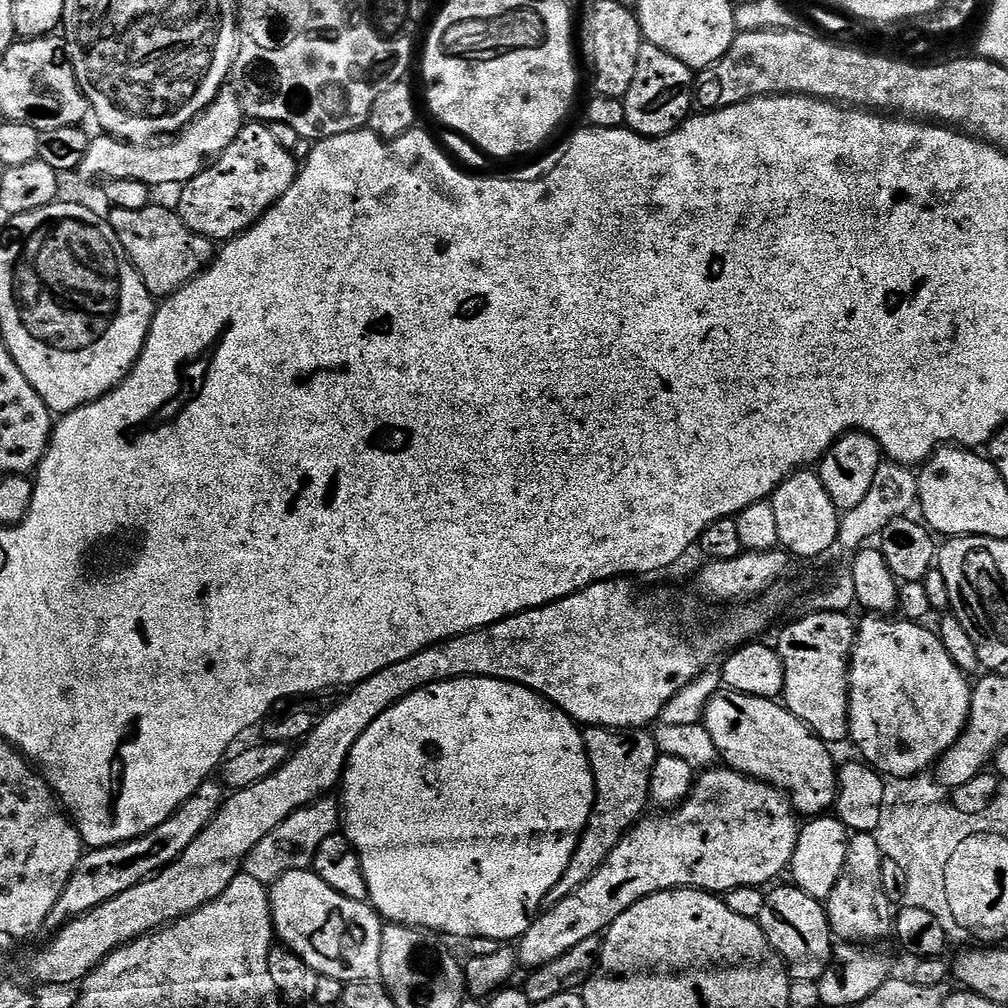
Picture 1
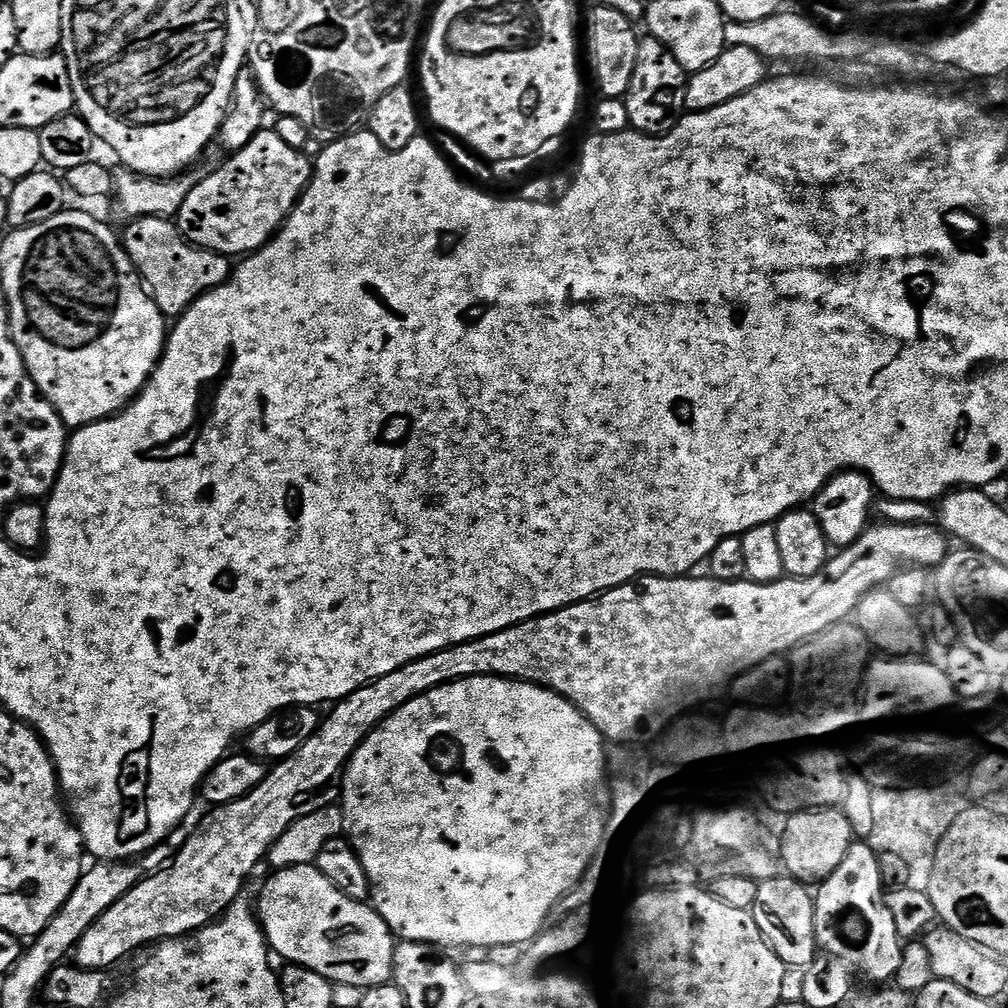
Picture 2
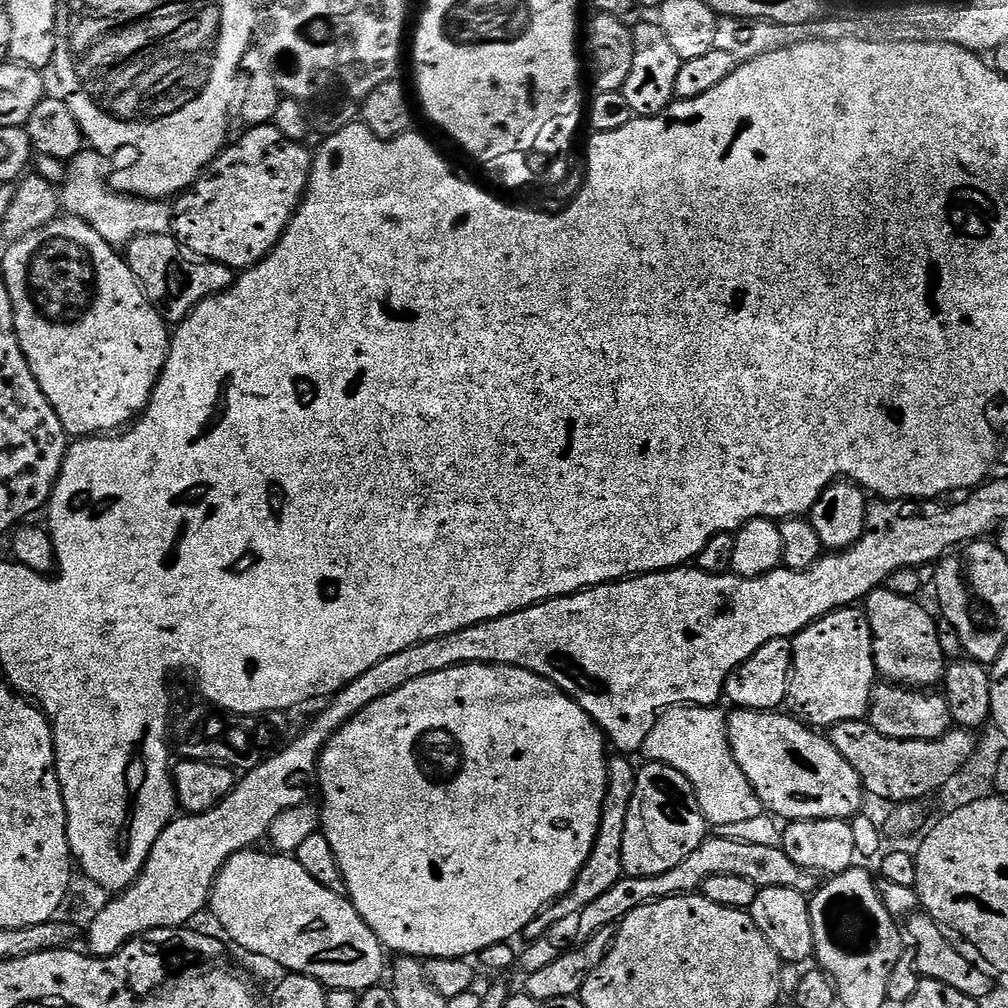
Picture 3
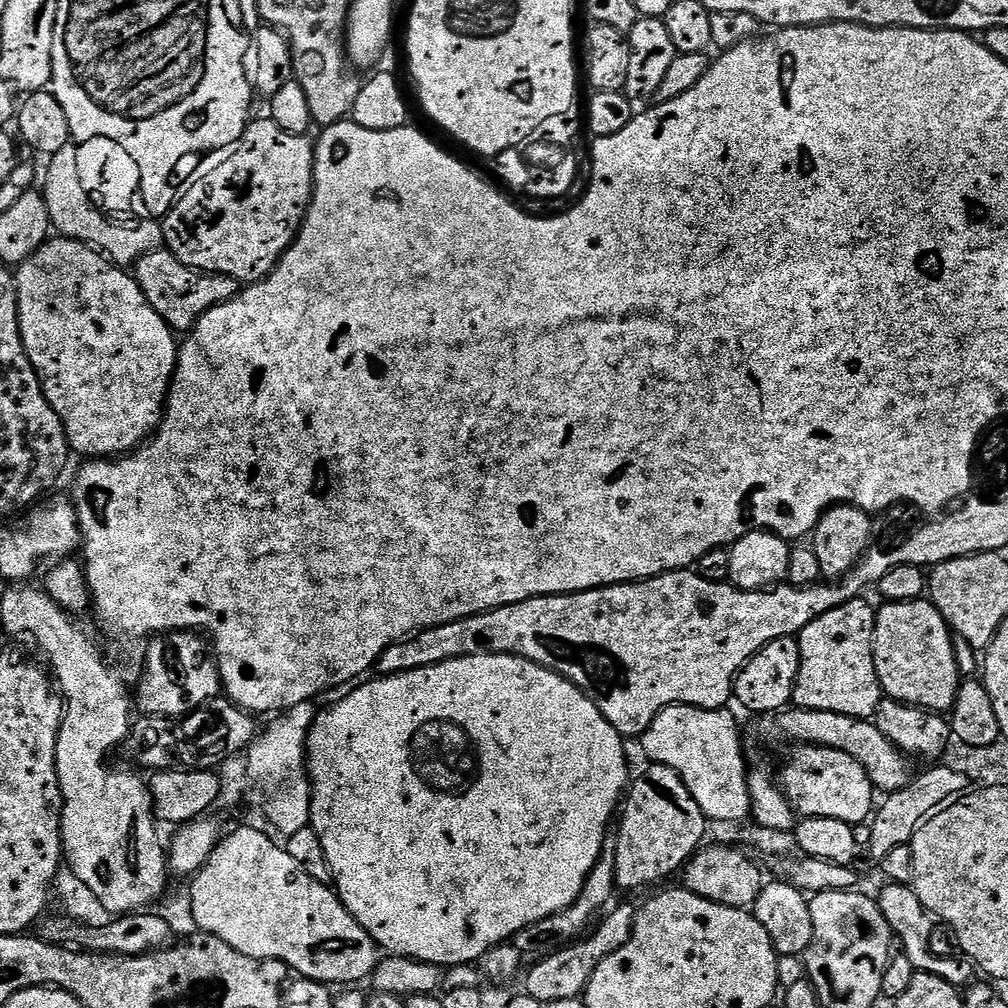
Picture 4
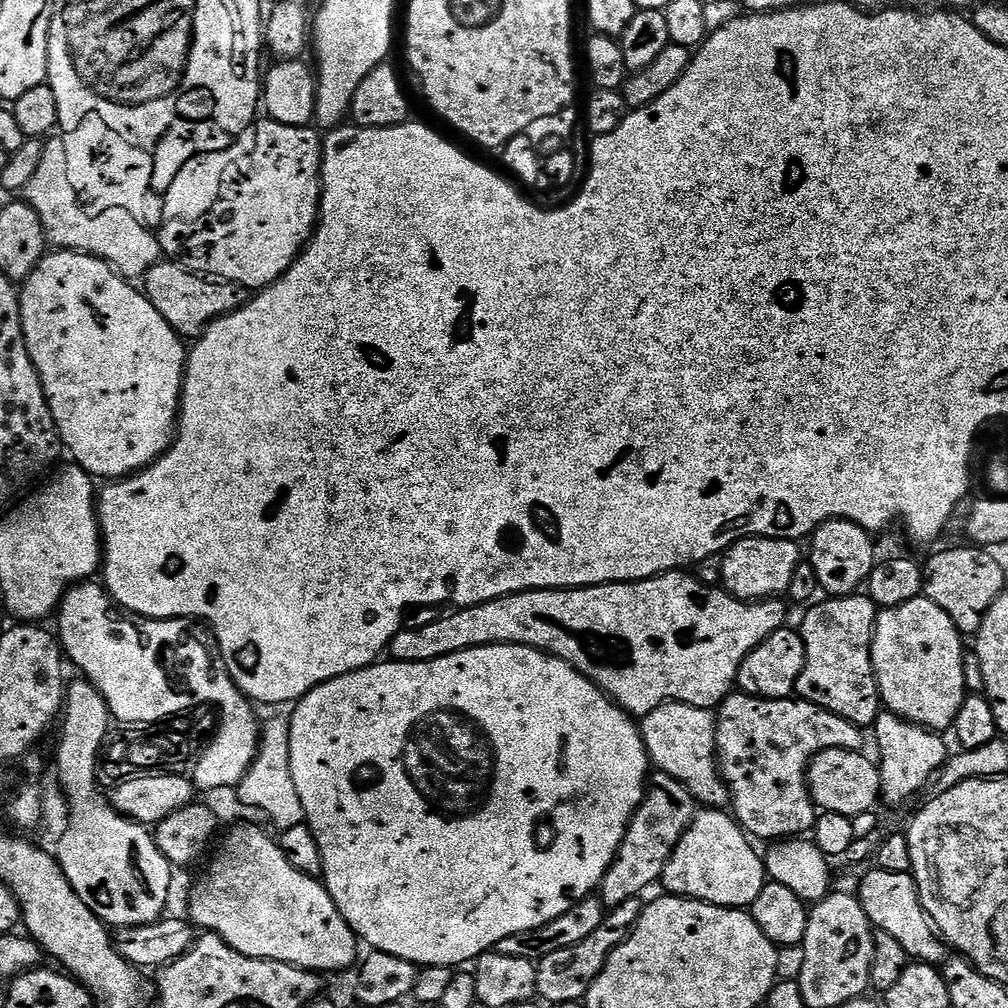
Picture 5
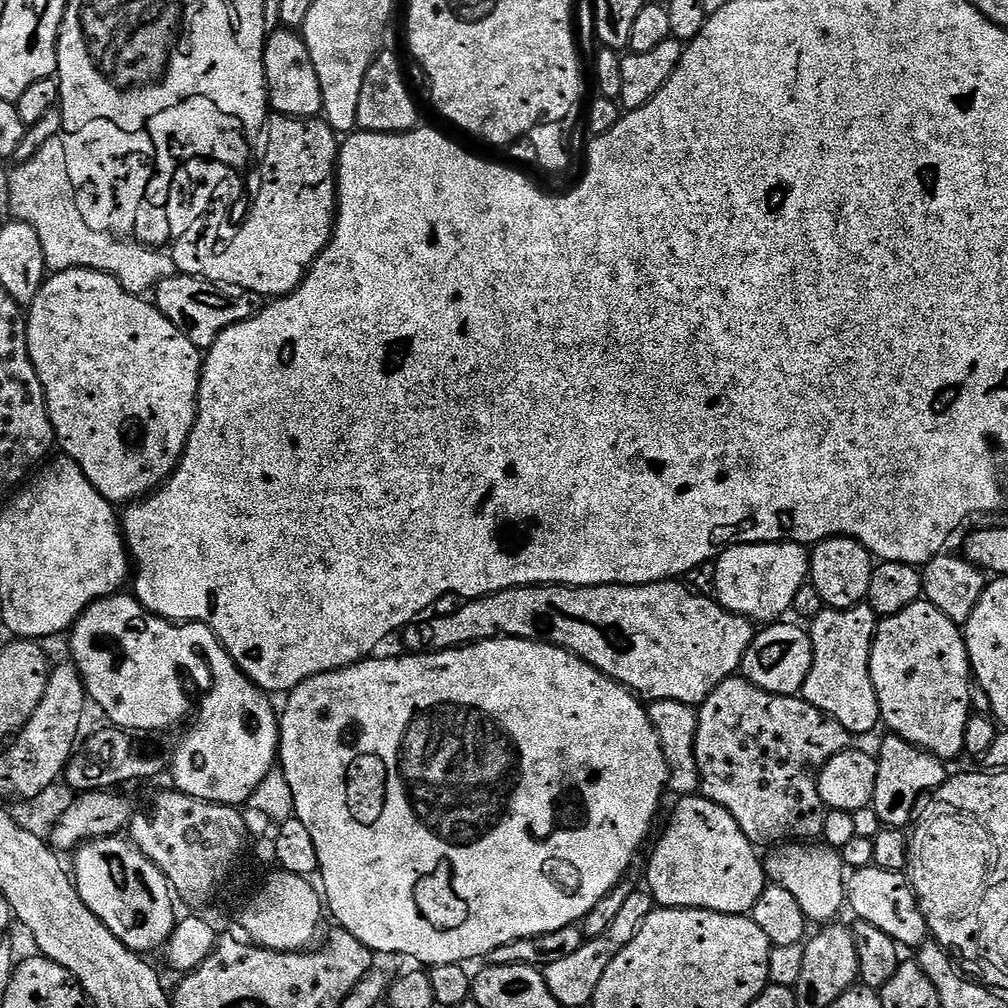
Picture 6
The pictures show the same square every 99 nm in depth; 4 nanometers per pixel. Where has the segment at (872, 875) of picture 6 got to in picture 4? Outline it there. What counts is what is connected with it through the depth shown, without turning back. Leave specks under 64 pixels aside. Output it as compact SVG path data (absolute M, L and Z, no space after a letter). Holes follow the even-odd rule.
M891 882L885 883L883 886L885 888L881 890L880 896L878 895L880 909L886 922L890 922L893 937L898 941L906 958L910 958L915 971L938 974L938 978L946 978L946 982L957 986L967 985L973 979L973 977L971 978L972 972L974 973L973 965L967 959L955 960L952 956L935 956L932 953L932 924L934 925L934 920L922 906L915 888Z

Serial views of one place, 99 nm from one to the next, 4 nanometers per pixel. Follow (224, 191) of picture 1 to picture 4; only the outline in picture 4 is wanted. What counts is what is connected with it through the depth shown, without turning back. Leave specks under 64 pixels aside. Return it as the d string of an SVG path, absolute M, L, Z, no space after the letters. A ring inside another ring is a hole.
M270 118L253 119L245 131L248 140L244 140L240 156L236 156L232 164L224 164L220 176L216 176L216 180L228 188L228 196L220 196L220 204L212 200L212 212L208 212L200 208L200 204L208 204L208 200L200 200L200 196L208 196L208 192L196 188L196 192L172 212L164 242L167 251L173 252L188 268L205 274L232 276L247 286L266 279L276 269L280 257L300 232L310 203L310 176L296 165L300 148L308 144L307 135L290 134ZM263 204L268 204L273 216L260 220Z

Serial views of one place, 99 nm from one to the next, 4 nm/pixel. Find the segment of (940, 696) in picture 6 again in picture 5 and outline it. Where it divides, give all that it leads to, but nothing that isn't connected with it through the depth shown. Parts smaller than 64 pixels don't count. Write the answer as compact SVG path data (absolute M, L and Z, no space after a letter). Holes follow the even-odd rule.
M923 594L915 596L910 602L906 602L897 608L883 609L876 617L876 633L872 635L872 665L876 675L876 684L880 688L880 699L883 707L896 716L901 716L902 719L910 721L911 724L931 728L933 732L943 733L944 728L951 729L958 718L958 710L962 710L962 702L966 695L963 680L963 658L966 645L960 640L963 640L962 633L956 629L954 622L950 622L950 614L946 614L946 610L934 606L934 602L930 602L927 596Z

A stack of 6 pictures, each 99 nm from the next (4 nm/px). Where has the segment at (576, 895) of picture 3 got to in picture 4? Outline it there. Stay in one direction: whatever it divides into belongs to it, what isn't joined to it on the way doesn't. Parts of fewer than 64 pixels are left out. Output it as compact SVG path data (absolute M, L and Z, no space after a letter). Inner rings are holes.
M609 838L604 842L604 851L600 853L600 861L594 866L594 870L590 870L584 888L578 894L575 902L566 910L562 910L550 918L542 918L542 922L534 922L530 926L526 926L514 937L515 946L520 951L521 957L541 958L548 955L549 952L557 952L559 948L566 948L570 944L577 943L589 931L593 921L613 903L612 895L617 895L617 892L616 842L615 839Z

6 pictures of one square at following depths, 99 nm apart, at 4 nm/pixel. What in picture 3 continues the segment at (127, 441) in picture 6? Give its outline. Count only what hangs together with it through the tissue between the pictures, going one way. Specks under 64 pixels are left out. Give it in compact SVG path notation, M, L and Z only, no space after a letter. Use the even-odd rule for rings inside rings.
M71 214L61 215L51 220L42 230L34 230L34 234L26 234L20 240L13 240L7 245L8 253L4 256L4 272L2 278L8 287L10 302L12 303L13 324L16 327L16 337L22 346L22 354L50 406L58 414L64 431L72 438L83 438L97 434L112 434L123 429L129 422L135 421L148 407L148 400L152 397L152 390L156 387L156 380L164 371L164 360L168 356L170 347L170 328L156 305L149 302L140 283L134 278L127 259L111 244L94 230L85 220Z

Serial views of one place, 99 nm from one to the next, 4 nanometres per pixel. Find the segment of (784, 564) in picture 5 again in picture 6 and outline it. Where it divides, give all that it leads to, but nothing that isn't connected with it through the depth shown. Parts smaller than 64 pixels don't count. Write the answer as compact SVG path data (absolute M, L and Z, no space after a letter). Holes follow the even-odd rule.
M781 542L779 544L733 544L716 557L714 599L726 610L747 616L753 622L776 622L783 612L792 612L794 594L810 576L810 552L805 545Z

